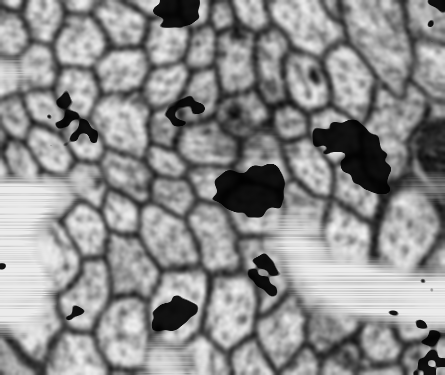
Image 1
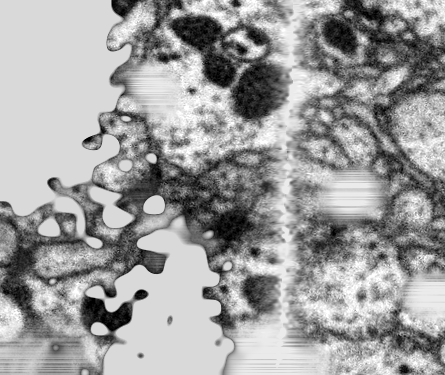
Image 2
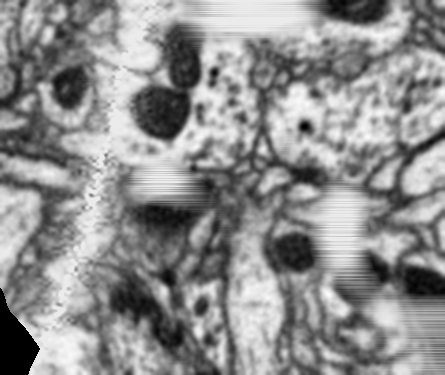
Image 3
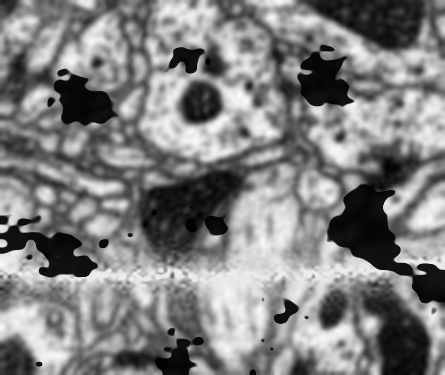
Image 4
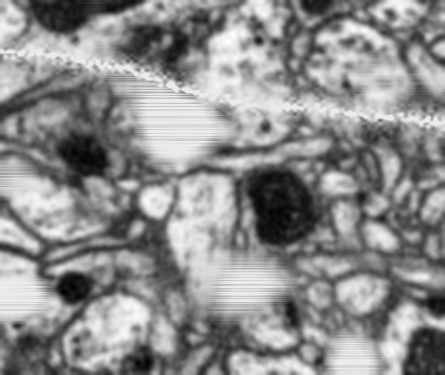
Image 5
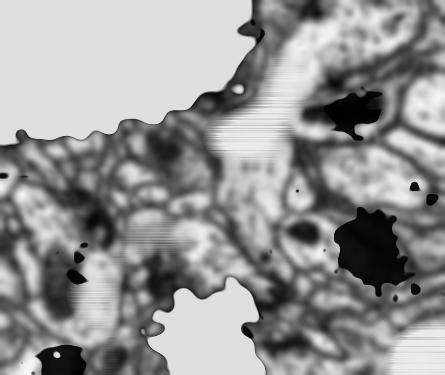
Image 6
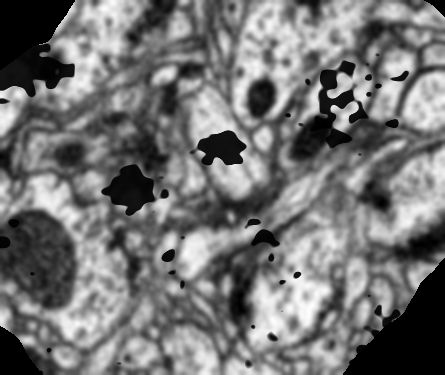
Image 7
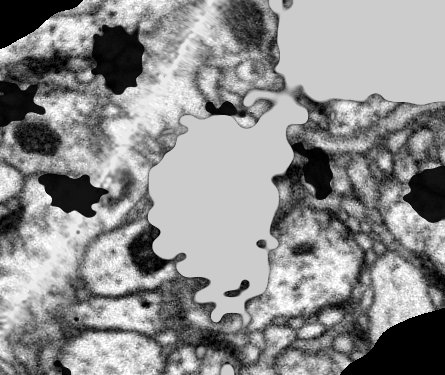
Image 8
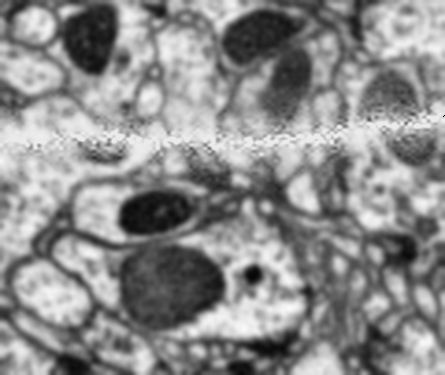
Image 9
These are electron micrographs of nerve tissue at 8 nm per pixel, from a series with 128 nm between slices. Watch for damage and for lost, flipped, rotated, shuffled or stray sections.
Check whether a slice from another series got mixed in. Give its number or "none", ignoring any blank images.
1

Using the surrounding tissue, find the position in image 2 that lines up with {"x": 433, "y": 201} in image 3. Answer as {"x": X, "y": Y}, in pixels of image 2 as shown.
{"x": 18, "y": 275}

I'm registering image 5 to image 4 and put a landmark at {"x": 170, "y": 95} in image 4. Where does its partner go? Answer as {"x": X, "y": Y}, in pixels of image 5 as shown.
{"x": 277, "y": 86}

